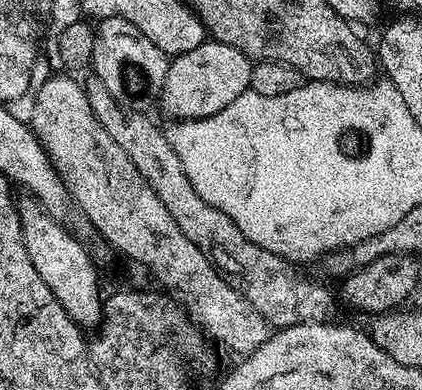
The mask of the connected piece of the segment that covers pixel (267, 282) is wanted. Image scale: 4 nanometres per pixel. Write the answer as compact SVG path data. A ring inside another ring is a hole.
M95 78L89 80L90 82L87 81L86 84L86 91L90 110L94 110L98 122L106 130L106 134L110 134L110 138L114 142L118 142L118 146L122 146L122 150L126 150L126 154L130 158L130 162L134 162L138 174L142 174L142 178L152 187L154 194L162 202L162 206L166 206L170 218L174 218L174 222L178 222L178 230L182 230L182 234L186 234L186 238L190 238L190 242L194 242L194 246L198 246L198 250L202 250L202 254L206 254L206 258L216 267L220 277L242 298L246 298L246 302L250 302L250 306L254 306L254 310L258 310L258 314L262 314L262 318L267 324L273 329L279 330L299 324L322 324L333 319L332 311L335 310L336 304L338 305L333 289L331 292L326 285L319 284L319 282L324 283L319 279L316 281L311 280L308 276L303 276L300 273L303 271L295 263L282 259L281 256L270 250L262 250L262 246L244 239L242 230L238 230L238 226L234 226L234 222L226 213L210 206L210 202L206 202L196 193L190 178L186 178L186 170L182 166L178 154L168 141L165 129L163 127L160 129L151 120L151 115L126 115L125 109L117 104L110 94L110 90L106 90L106 86L102 86L100 80Z

